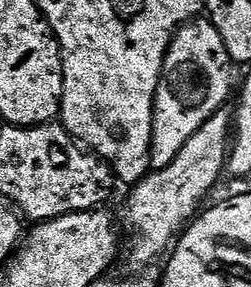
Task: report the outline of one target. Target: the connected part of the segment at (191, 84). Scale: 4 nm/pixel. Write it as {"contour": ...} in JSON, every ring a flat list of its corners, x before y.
{"contour":[[201,16,186,22,173,36,173,42,165,54,165,63,161,69,159,88,153,105,153,131,149,149,149,165,153,170,162,170,170,166,179,156,183,144,215,116,215,112,226,105,229,93,234,93,233,69,235,63,223,44,223,36,209,21]]}

